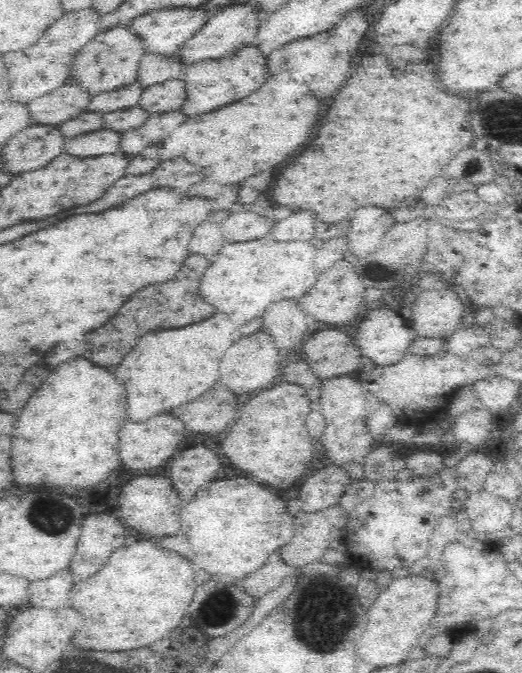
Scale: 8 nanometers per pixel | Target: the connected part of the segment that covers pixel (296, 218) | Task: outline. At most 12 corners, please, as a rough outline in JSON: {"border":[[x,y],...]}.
{"border":[[296,212],[268,234],[276,242],[310,240],[314,214]]}

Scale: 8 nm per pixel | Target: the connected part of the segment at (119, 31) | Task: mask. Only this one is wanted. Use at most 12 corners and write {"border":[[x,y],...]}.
{"border":[[124,26],[98,34],[72,76],[92,97],[137,81],[142,42]]}

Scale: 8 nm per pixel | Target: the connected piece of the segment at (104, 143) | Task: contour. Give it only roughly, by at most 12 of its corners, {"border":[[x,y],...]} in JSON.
{"border":[[98,129],[65,138],[63,152],[93,157],[120,151],[121,135]]}

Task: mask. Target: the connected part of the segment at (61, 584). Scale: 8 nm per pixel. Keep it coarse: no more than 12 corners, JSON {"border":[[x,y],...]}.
{"border":[[60,570],[30,584],[40,608],[60,608],[72,588],[72,572]]}

